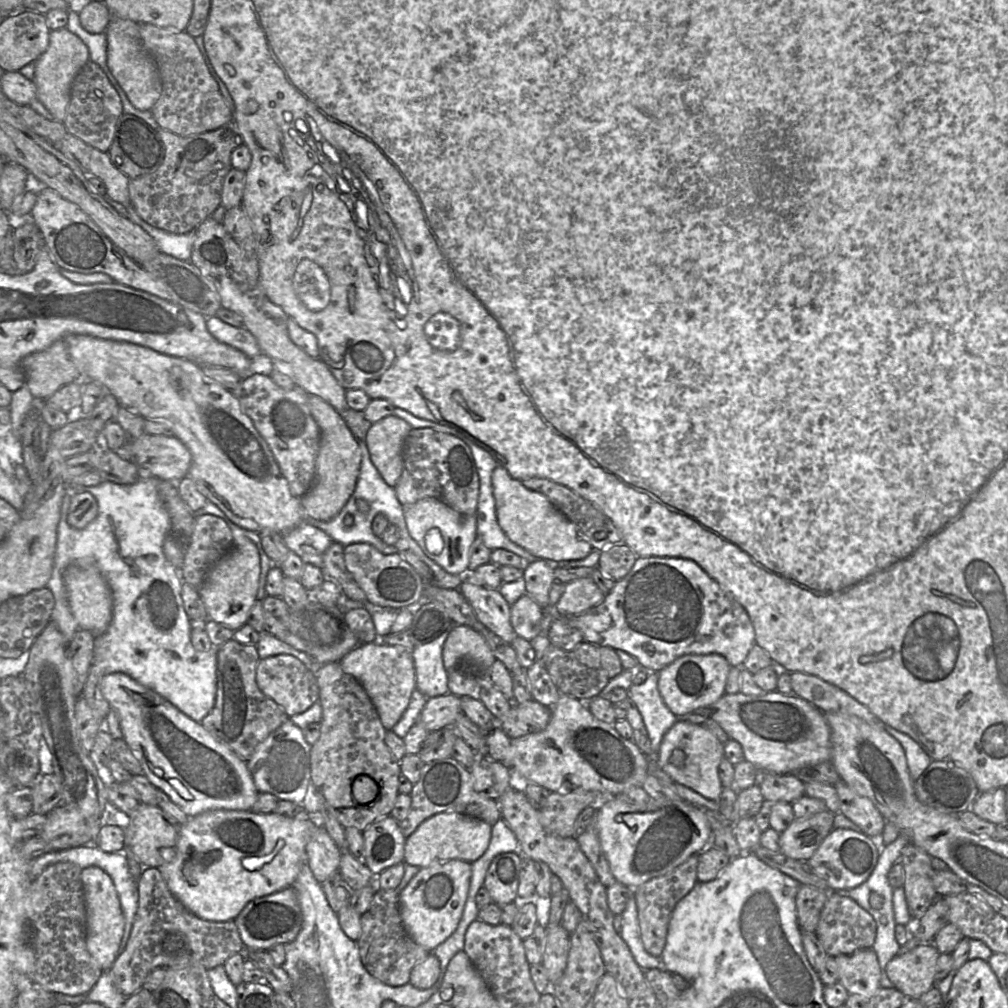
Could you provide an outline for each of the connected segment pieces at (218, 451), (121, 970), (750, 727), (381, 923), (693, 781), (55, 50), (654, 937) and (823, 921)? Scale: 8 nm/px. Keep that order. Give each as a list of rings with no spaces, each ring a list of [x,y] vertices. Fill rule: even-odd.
[[[78,334],[68,335],[64,338],[64,341],[67,343],[71,358],[82,371],[86,380],[95,381],[101,384],[107,392],[111,393],[118,400],[121,406],[135,411],[146,420],[163,421],[171,426],[174,433],[173,436],[176,436],[188,448],[192,457],[187,476],[195,482],[199,491],[207,500],[215,504],[234,524],[243,529],[258,533],[261,533],[264,530],[272,530],[283,534],[303,522],[305,513],[301,504],[301,498],[295,497],[290,492],[288,481],[282,475],[268,444],[259,434],[252,420],[243,412],[239,401],[233,396],[232,392],[207,377],[201,366],[189,360],[165,355],[152,350],[151,348],[129,342],[107,340]]]
[[[144,867],[137,879],[138,908],[131,933],[125,949],[119,953],[109,969],[114,986],[126,998],[142,988],[148,973],[155,968],[184,968],[202,966],[210,970],[222,965],[233,954],[243,953],[244,943],[233,920],[208,921],[201,919],[187,910],[171,893],[161,872],[155,867]]]
[[[778,690],[763,695],[725,693],[710,706],[710,710],[710,718],[720,725],[729,739],[741,745],[744,759],[752,764],[760,775],[761,773],[791,774],[797,769],[831,760],[831,731],[824,713],[796,695],[784,695]]]
[[[377,889],[369,908],[361,915],[361,936],[357,941],[366,970],[386,985],[407,984],[412,968],[431,952],[417,944],[405,930],[395,889]]]
[[[677,720],[664,734],[653,759],[675,784],[686,786],[709,800],[719,801],[723,787],[718,767],[724,757],[724,744],[704,726]]]
[[[66,27],[50,30],[48,48],[35,62],[33,81],[36,85],[37,99],[54,116],[54,121],[64,122],[73,80],[89,60],[88,47],[77,35]]]
[[[694,854],[672,872],[650,879],[634,888],[641,940],[645,950],[655,957],[660,957],[665,948],[669,922],[677,903],[681,901],[698,882],[698,861],[699,854]]]
[[[831,892],[820,913],[816,935],[828,956],[850,955],[872,948],[876,938],[876,923],[873,917],[846,893]]]

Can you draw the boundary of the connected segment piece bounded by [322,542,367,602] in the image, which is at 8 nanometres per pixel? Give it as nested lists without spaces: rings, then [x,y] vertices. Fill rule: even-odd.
[[[333,542],[323,555],[323,573],[326,578],[334,580],[342,589],[343,595],[348,599],[366,602],[365,592],[355,582],[346,568],[344,561],[344,546]]]

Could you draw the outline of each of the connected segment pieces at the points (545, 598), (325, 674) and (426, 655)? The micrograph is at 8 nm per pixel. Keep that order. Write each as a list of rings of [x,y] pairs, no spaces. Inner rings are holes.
[[[537,559],[528,563],[524,569],[524,580],[526,592],[542,608],[549,606],[549,591],[555,582],[553,563],[557,561],[547,561]]]
[[[326,663],[320,665],[316,671],[316,678],[322,707],[322,720],[320,736],[310,749],[311,783],[331,808],[332,815],[344,828],[354,827],[363,832],[375,821],[390,815],[399,794],[400,761],[393,756],[385,743],[387,730],[375,706],[363,686],[353,676],[345,673],[339,663]],[[360,774],[370,776],[378,786],[376,798],[367,804],[358,803],[352,796],[352,782]]]
[[[445,631],[431,642],[412,650],[416,689],[427,698],[445,695],[448,689],[448,673],[443,664],[443,646],[450,631]]]

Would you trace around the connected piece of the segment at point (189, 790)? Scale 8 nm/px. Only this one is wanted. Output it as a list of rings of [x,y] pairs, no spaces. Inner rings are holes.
[[[121,672],[104,675],[101,692],[111,709],[116,711],[122,738],[141,763],[142,774],[181,808],[188,818],[209,810],[251,810],[260,792],[248,770],[247,761],[214,737],[200,722],[194,721],[162,696]]]

